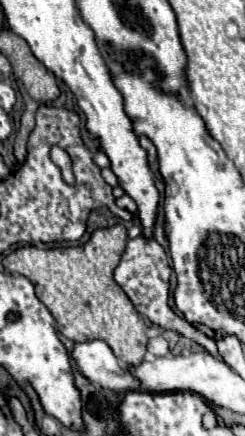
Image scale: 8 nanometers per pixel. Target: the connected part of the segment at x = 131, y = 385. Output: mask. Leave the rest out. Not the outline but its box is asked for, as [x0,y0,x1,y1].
[70,340,140,394]

